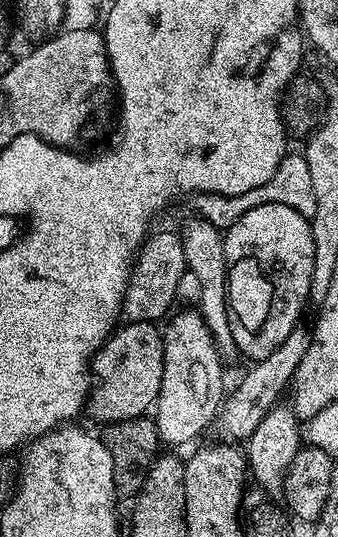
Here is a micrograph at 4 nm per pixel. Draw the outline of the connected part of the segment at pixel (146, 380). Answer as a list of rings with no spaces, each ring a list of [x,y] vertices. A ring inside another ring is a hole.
[[[128,322],[121,325],[90,363],[91,373],[98,381],[88,395],[87,417],[92,417],[99,424],[145,417],[155,407],[156,397],[162,388],[163,367],[164,339],[161,327],[155,322]]]

